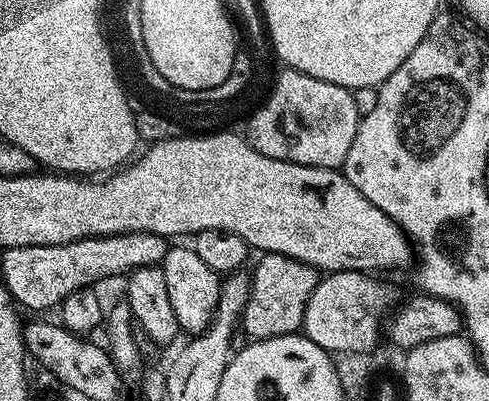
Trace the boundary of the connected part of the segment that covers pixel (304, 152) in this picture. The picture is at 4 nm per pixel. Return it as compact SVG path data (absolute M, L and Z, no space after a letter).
M291 67L281 71L285 72L278 74L277 81L273 84L273 93L249 120L249 144L259 150L259 154L267 154L267 158L279 158L283 162L306 164L316 168L340 169L347 158L347 150L351 150L351 141L355 138L355 130L363 115L357 107L353 92L343 86L323 82L319 78L311 78L311 74L296 72Z

